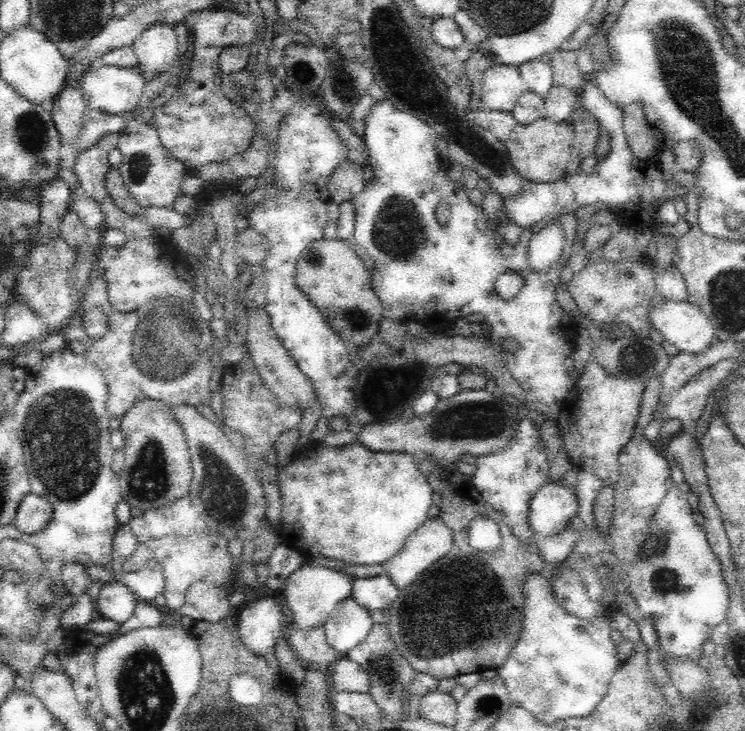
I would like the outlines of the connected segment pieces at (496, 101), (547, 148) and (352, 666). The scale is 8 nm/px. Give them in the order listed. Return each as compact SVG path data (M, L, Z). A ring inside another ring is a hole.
M494 65L484 70L480 88L481 109L502 112L511 112L522 93L527 91L516 65Z
M544 117L528 126L516 123L505 146L512 165L524 181L552 183L566 176L568 162L574 160L574 138L574 126L569 119L556 122Z
M347 657L332 664L327 675L335 691L366 693L371 690L371 682L363 666Z

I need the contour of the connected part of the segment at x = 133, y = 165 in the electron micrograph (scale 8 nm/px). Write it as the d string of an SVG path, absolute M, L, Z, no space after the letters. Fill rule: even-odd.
M139 117L132 119L126 130L118 134L117 149L123 157L117 170L126 183L131 198L144 210L149 207L172 208L175 199L181 195L180 182L190 171L161 146L153 124L146 123Z

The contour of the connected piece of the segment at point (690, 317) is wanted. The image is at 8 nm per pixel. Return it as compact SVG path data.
M663 300L648 312L650 326L662 333L663 340L674 344L680 351L698 354L714 341L714 325L699 306L682 300Z

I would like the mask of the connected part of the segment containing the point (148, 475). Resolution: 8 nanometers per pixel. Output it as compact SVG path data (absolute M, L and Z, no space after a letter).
M142 398L134 402L121 419L119 431L124 435L125 462L119 472L122 500L144 511L160 508L188 494L193 470L185 432L164 402Z

